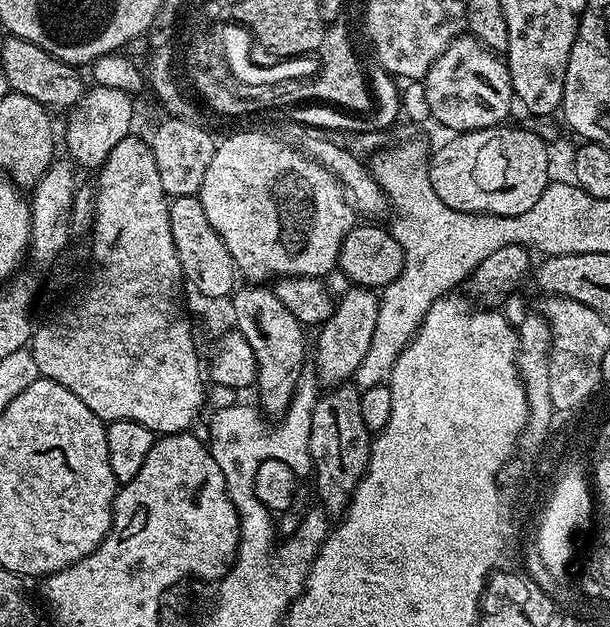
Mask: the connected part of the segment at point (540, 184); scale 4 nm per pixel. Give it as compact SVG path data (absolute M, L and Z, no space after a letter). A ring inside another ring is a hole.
M497 125L478 129L477 131L461 131L453 134L440 148L431 152L428 160L428 176L430 185L434 185L434 193L450 209L470 213L471 215L517 215L531 209L534 201L542 197L548 188L548 147L532 131L524 127L508 127Z

